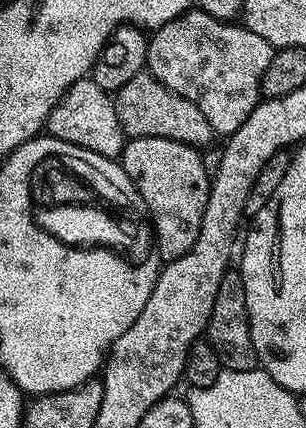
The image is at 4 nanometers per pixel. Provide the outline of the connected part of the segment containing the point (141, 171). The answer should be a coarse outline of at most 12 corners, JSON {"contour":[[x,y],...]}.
{"contour":[[133,136],[121,163],[160,261],[197,242],[211,193],[200,149]]}

